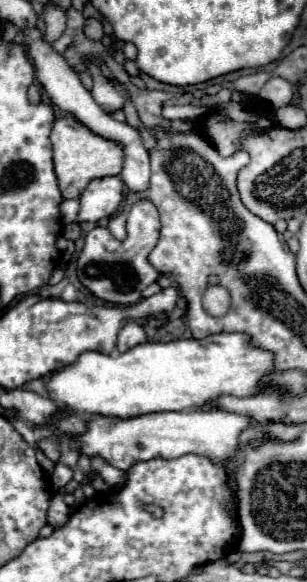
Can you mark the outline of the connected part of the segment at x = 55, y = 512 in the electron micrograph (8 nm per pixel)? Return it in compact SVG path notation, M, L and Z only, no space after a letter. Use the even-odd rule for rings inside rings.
M54 494L52 500L50 500L50 508L48 508L48 522L54 526L54 528L60 528L66 524L70 516L70 508L68 504L64 502L64 498L60 494Z

